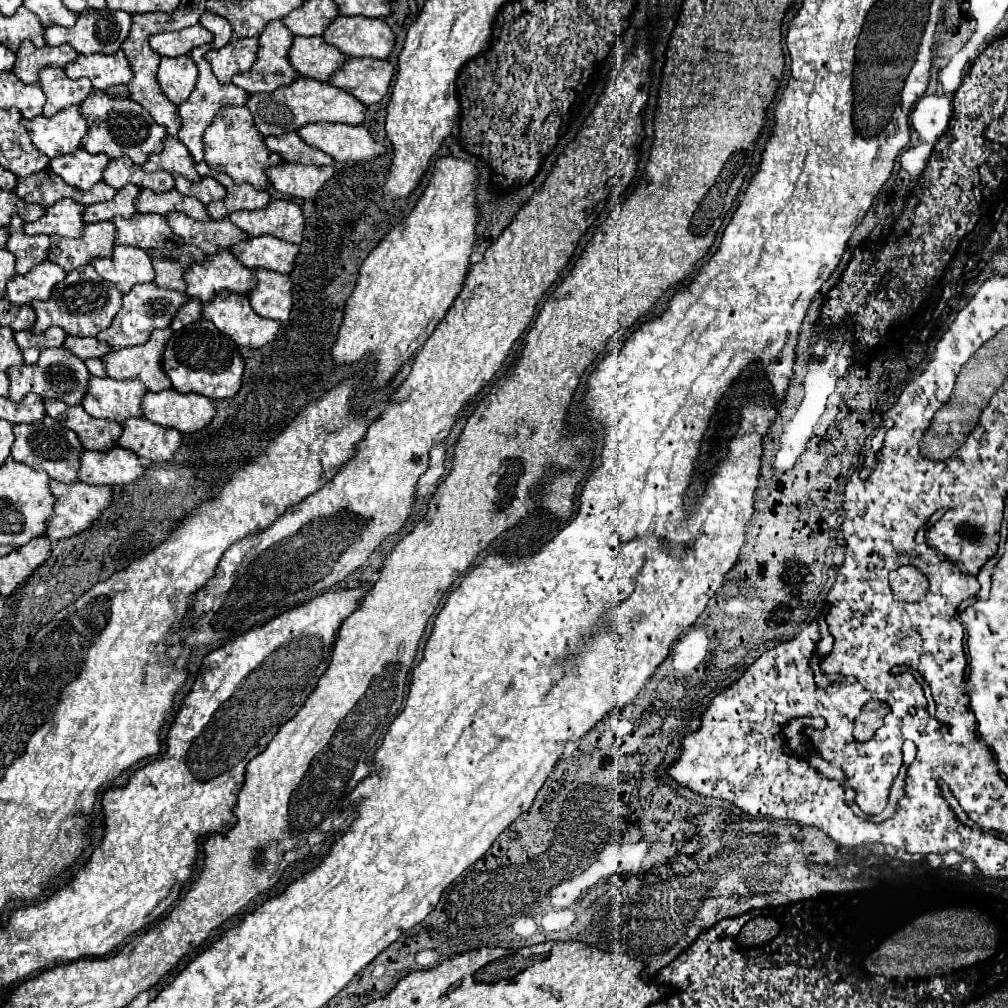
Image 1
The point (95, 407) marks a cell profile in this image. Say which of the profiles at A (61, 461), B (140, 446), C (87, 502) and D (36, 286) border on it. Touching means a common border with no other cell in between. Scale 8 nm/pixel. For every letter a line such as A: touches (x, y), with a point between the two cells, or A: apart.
A: apart
B: touches (130, 418)
C: apart
D: apart

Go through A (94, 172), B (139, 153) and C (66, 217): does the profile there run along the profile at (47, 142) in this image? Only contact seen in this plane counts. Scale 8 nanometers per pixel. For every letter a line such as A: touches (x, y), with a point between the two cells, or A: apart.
A: touches (65, 154)
B: touches (86, 123)
C: apart

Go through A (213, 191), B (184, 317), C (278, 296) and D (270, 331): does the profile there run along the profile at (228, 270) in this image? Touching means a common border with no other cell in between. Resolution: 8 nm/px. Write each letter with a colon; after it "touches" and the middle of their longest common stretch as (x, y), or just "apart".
A: apart
B: touches (195, 298)
C: touches (255, 282)
D: touches (225, 290)

